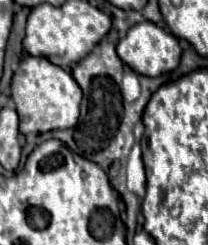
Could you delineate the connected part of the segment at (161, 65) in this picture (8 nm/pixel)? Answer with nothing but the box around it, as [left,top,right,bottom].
[117,21,181,77]

